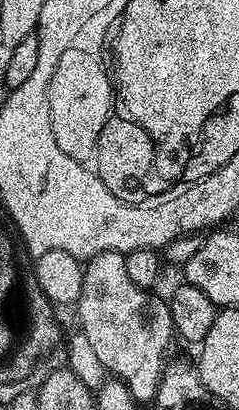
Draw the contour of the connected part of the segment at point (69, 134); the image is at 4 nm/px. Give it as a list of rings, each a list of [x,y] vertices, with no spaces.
[[[66,51],[53,69],[53,81],[49,81],[49,125],[53,125],[53,137],[57,137],[57,146],[61,153],[69,153],[78,163],[86,164],[94,160],[97,141],[108,120],[112,118],[111,99],[113,103],[113,79],[109,67],[95,51]]]

